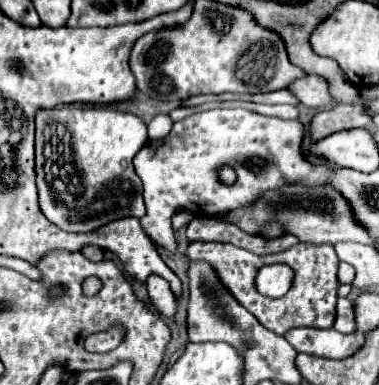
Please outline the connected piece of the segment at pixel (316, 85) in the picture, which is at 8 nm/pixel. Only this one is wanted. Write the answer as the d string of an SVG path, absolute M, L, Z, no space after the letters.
M305 75L301 79L295 79L293 83L289 83L287 89L299 99L299 103L303 103L307 107L333 105L333 99L327 91L327 83L319 75Z

